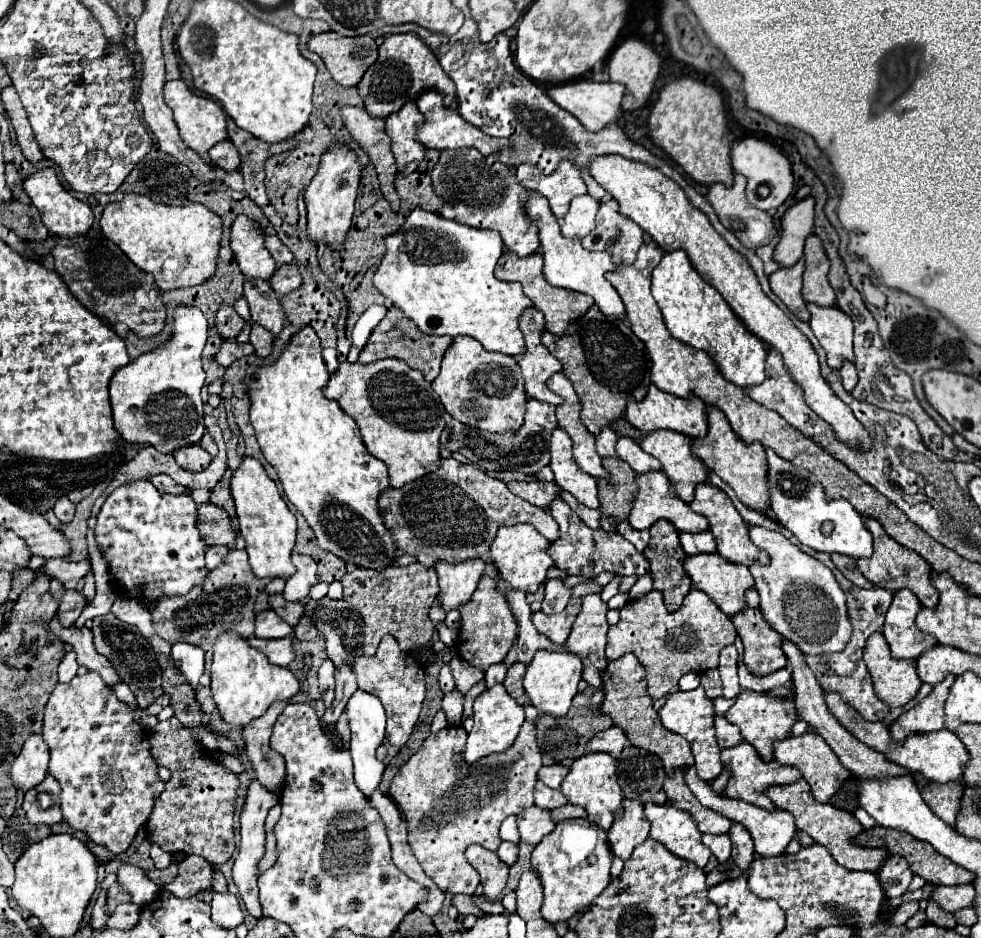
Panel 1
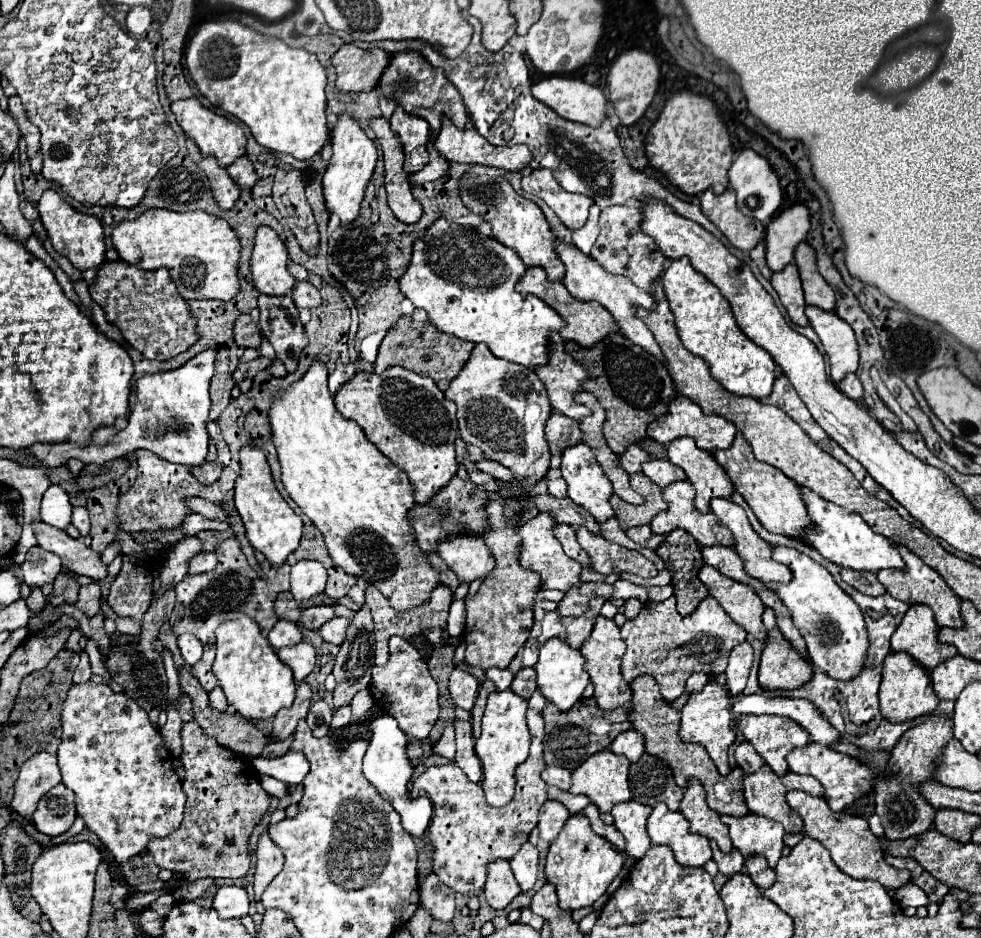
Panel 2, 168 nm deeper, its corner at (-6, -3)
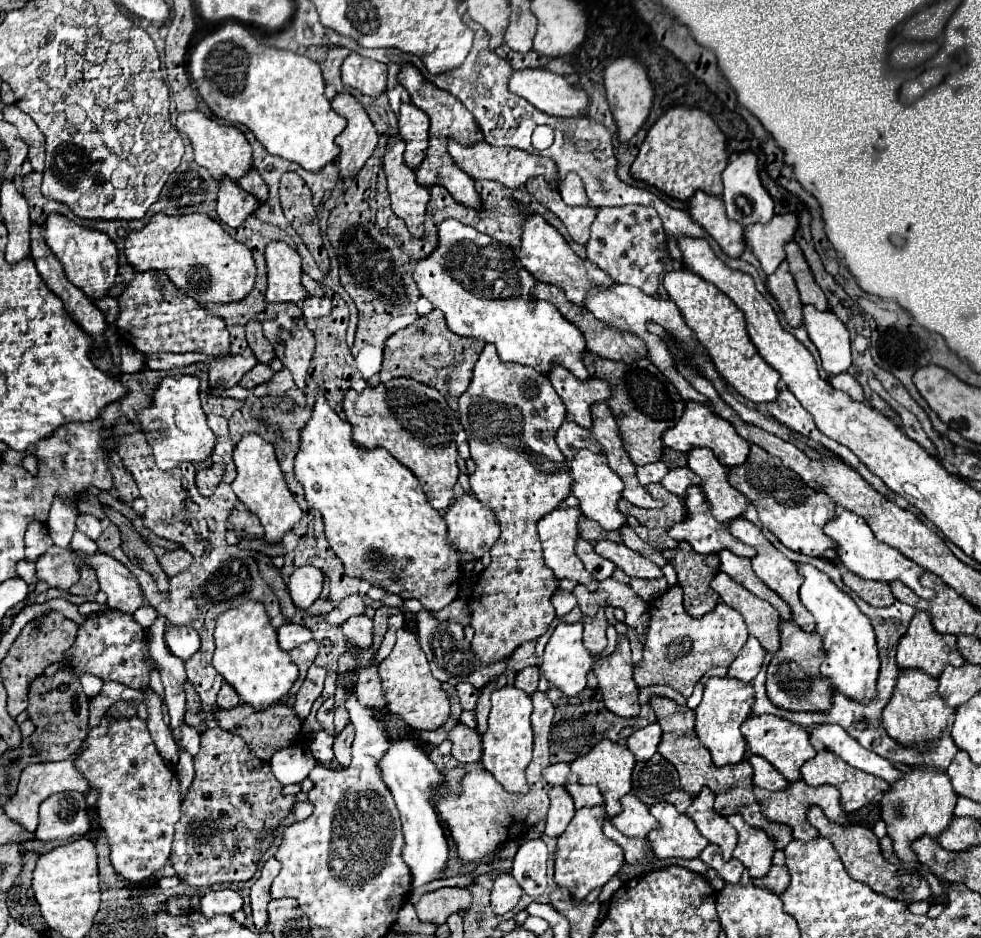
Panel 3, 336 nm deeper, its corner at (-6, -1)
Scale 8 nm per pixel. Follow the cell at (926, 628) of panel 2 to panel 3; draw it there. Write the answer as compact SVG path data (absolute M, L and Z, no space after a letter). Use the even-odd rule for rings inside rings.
M917 612L897 646L897 666L901 670L917 668L933 678L939 678L947 664L965 664L955 642L957 638L953 636L933 632L933 626L929 626L929 616Z

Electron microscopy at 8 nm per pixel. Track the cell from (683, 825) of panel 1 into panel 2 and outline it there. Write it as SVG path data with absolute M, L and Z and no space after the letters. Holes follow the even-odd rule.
M657 804L647 820L651 844L665 844L673 850L683 866L703 866L711 860L709 840L689 832L689 820L681 812L671 812L665 804Z

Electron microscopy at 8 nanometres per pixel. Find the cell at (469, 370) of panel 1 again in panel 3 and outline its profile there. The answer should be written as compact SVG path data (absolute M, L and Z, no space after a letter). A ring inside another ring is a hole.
M487 344L483 348L473 370L473 382L469 384L469 390L459 398L459 420L469 438L471 458L477 464L475 472L469 476L471 490L481 502L489 504L495 510L501 524L501 536L491 548L493 560L483 570L469 602L473 614L471 626L475 628L475 638L471 646L483 664L505 660L523 642L541 638L555 618L551 596L559 588L559 580L543 562L537 522L551 510L559 508L559 504L571 494L573 476L567 466L567 458L561 454L555 442L555 434L565 418L565 404L561 402L545 374L529 366L501 362L493 344Z

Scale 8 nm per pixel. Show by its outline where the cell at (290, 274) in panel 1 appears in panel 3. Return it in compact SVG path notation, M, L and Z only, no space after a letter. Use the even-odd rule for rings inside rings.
M309 296L303 304L303 316L309 320L309 318L325 318L331 314L331 300L325 296L325 298L313 298Z

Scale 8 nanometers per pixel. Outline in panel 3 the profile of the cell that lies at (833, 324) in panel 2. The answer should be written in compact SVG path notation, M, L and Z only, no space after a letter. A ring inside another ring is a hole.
M803 306L803 326L817 346L823 370L831 376L847 372L851 366L851 350L845 324L831 310L817 312L813 306Z

